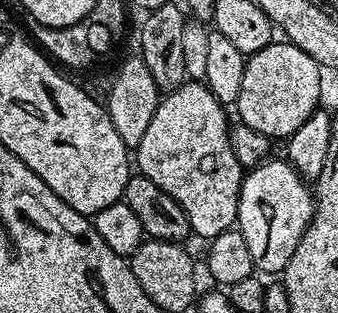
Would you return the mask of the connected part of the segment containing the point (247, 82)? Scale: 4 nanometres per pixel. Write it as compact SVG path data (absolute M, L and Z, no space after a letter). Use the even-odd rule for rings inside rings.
M284 39L274 40L272 45L263 47L263 51L248 54L243 71L243 87L239 87L235 102L235 110L241 116L238 117L240 124L251 127L270 139L288 139L319 108L319 73L320 65L315 63L315 59L311 59L311 55L307 55L307 51L299 51L299 47Z

